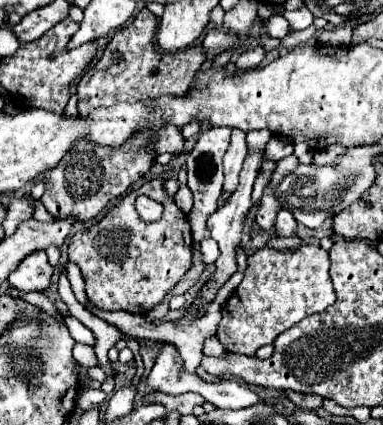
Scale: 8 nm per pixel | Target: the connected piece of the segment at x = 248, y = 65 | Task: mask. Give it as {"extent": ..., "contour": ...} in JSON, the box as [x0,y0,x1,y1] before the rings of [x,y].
{"extent":[235,45,265,71],"contour":[[[259,45],[259,47],[251,49],[251,51],[241,53],[241,57],[235,61],[235,65],[237,65],[237,69],[239,69],[239,71],[255,69],[255,67],[257,67],[257,65],[263,61],[263,57],[265,57],[265,49]]]}

